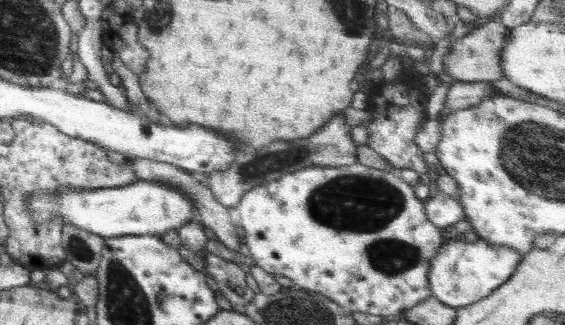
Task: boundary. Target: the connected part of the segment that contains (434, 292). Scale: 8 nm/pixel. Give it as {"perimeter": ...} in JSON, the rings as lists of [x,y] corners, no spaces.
{"perimeter":[[[458,238],[448,239],[430,261],[428,283],[431,295],[440,303],[453,308],[472,305],[510,279],[510,275],[518,269],[522,257],[518,250],[510,246],[494,245],[486,240],[479,239],[470,243]]]}

